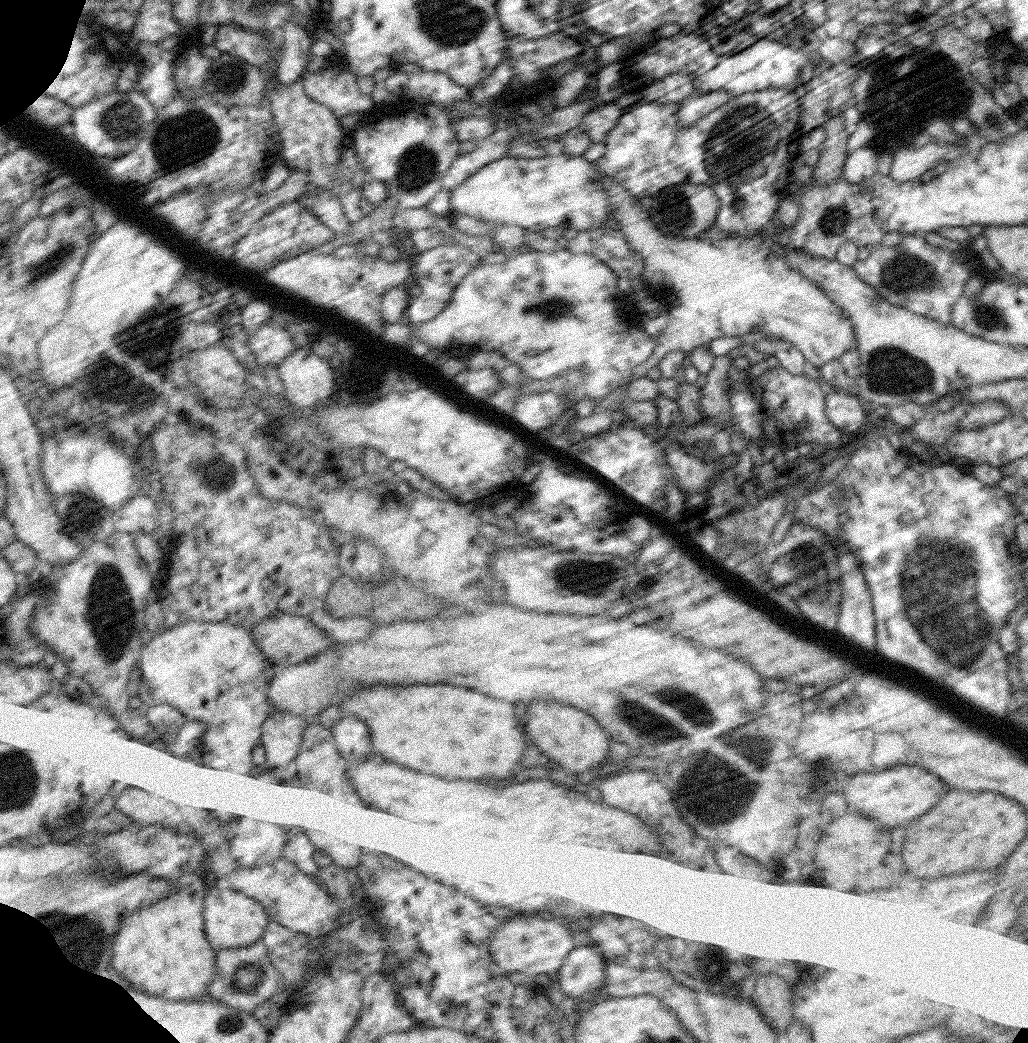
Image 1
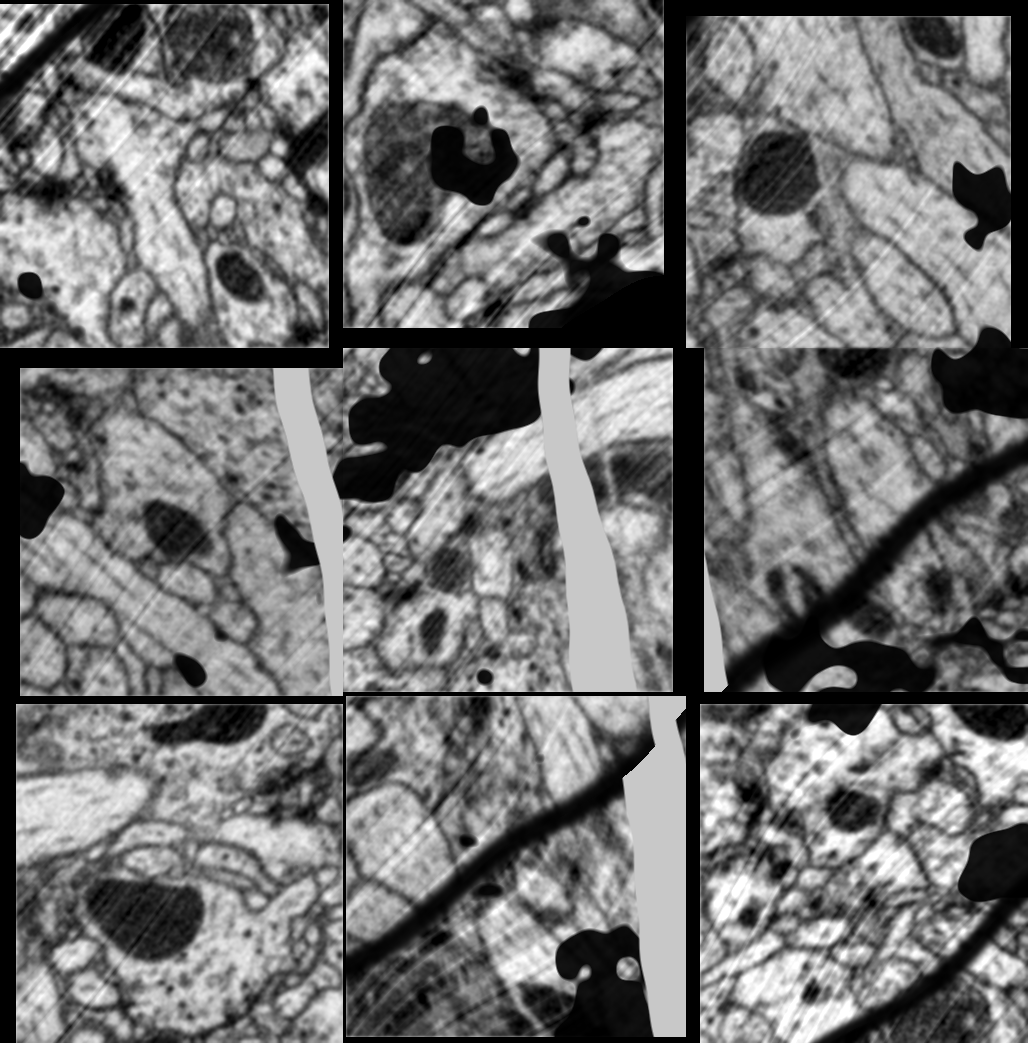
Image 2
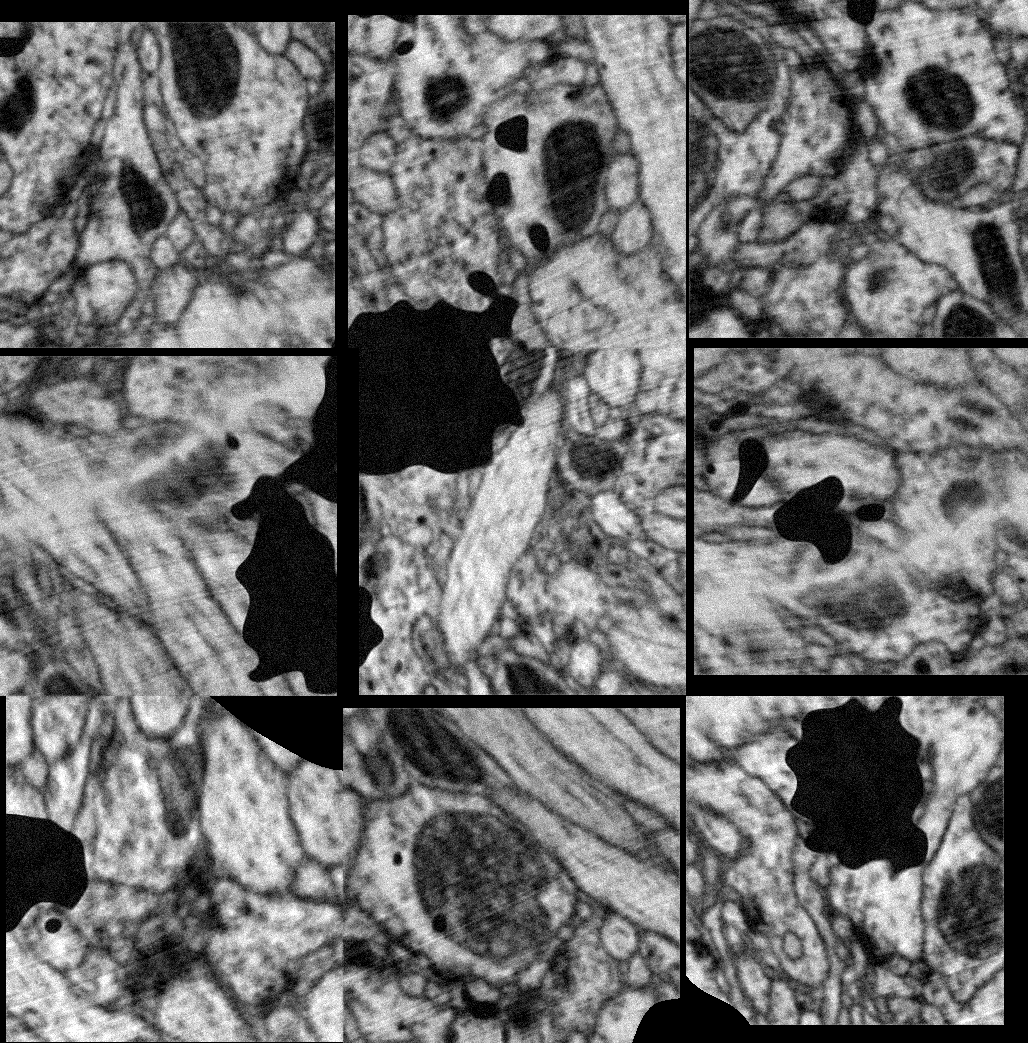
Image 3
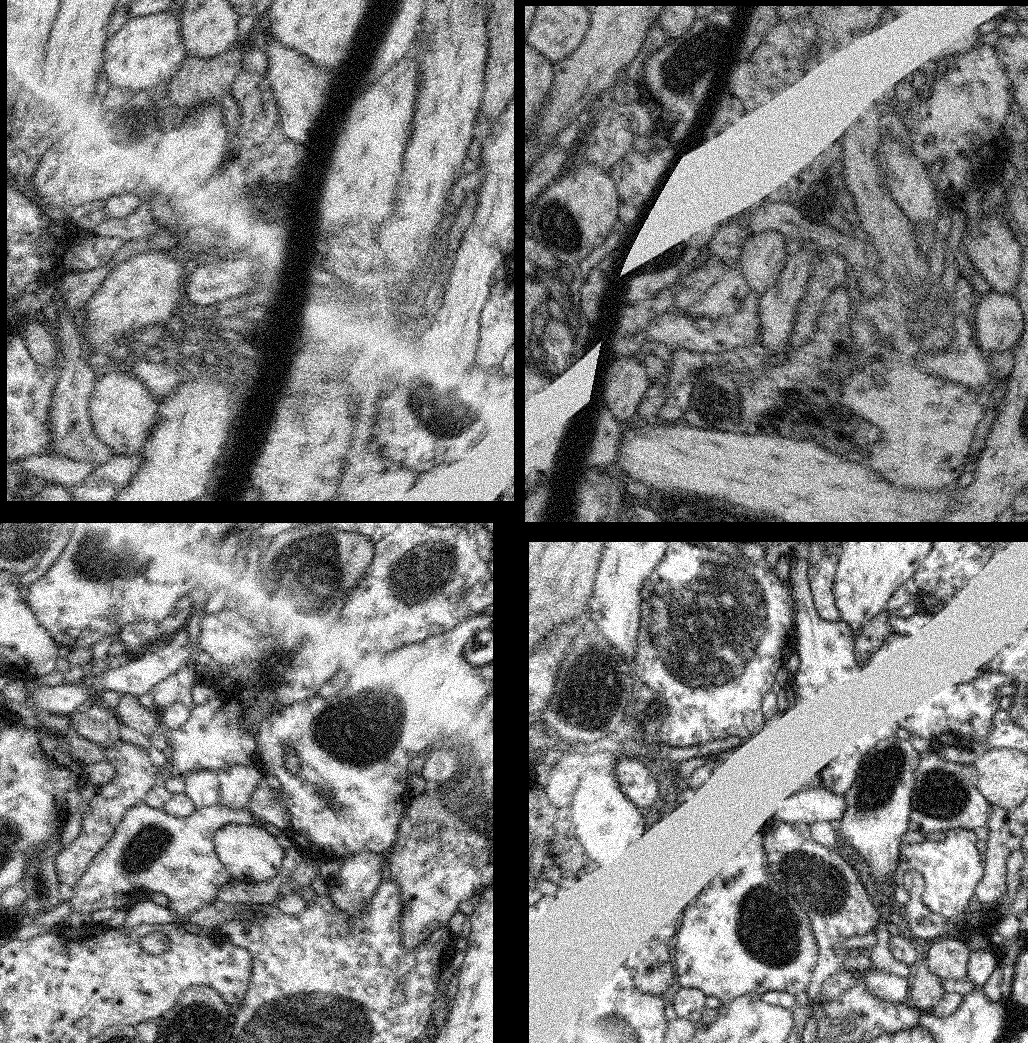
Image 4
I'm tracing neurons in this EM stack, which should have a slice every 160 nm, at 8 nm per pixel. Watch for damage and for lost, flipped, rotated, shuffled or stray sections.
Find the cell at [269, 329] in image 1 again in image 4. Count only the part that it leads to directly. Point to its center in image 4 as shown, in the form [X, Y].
[999, 322]

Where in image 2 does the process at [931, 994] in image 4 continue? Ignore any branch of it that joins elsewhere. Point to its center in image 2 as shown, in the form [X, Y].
[245, 144]

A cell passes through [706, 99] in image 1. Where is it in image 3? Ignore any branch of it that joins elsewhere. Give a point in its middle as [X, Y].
[911, 712]

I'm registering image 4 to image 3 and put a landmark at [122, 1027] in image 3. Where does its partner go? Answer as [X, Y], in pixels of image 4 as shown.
[198, 338]

